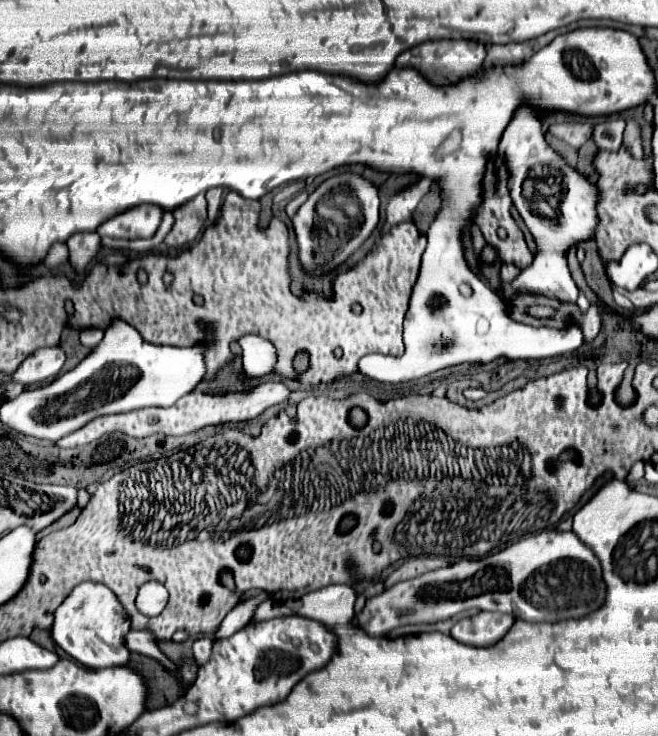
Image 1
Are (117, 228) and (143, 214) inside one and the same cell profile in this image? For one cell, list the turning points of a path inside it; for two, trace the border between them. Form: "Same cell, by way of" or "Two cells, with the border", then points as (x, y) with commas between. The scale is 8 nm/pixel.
Same cell, by way of (116, 221)

